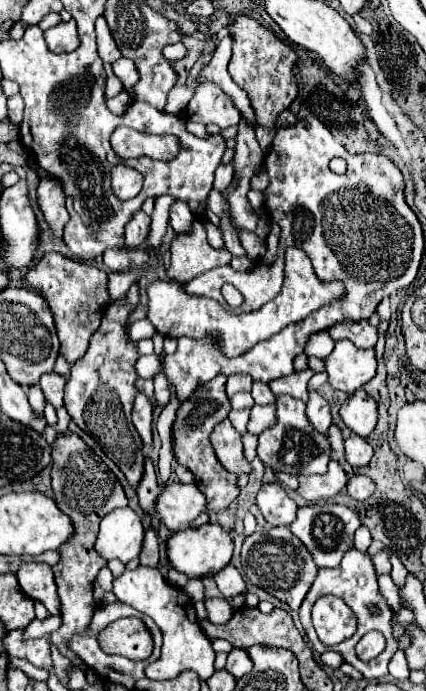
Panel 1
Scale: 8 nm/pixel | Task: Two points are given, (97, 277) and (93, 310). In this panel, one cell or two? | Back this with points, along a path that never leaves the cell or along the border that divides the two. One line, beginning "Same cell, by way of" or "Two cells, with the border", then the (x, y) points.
Same cell, by way of (92, 294)

